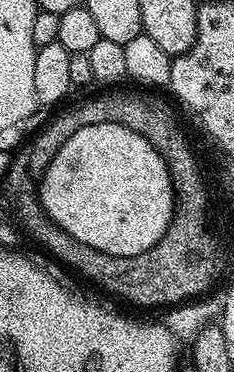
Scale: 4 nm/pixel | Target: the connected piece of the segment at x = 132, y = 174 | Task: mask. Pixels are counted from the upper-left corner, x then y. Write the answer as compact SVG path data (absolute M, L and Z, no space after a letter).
M90 124L78 128L78 132L58 148L58 156L54 156L39 175L38 193L42 208L58 228L70 232L74 240L82 240L82 244L90 244L90 248L110 256L138 256L154 248L168 231L178 201L167 161L160 151L138 132L122 128L122 124Z

